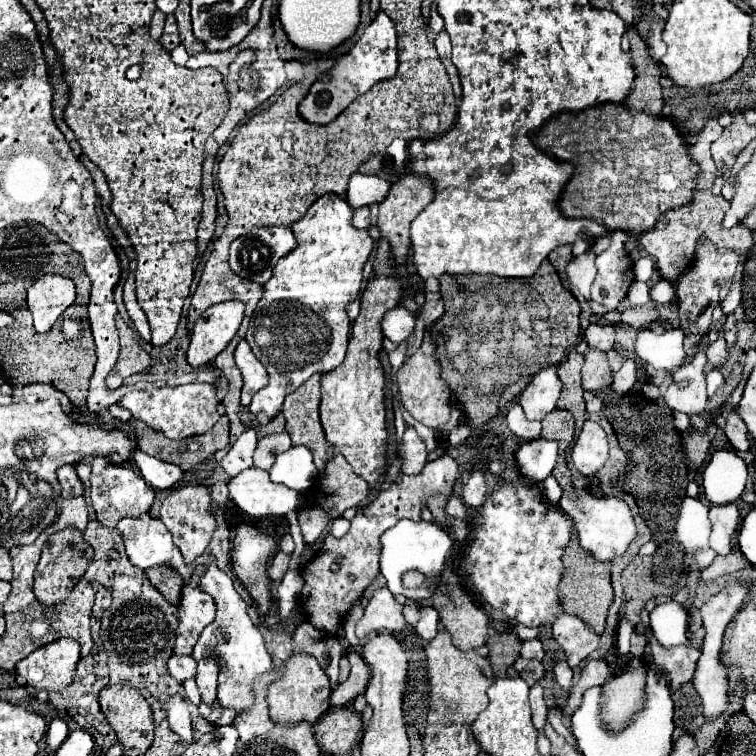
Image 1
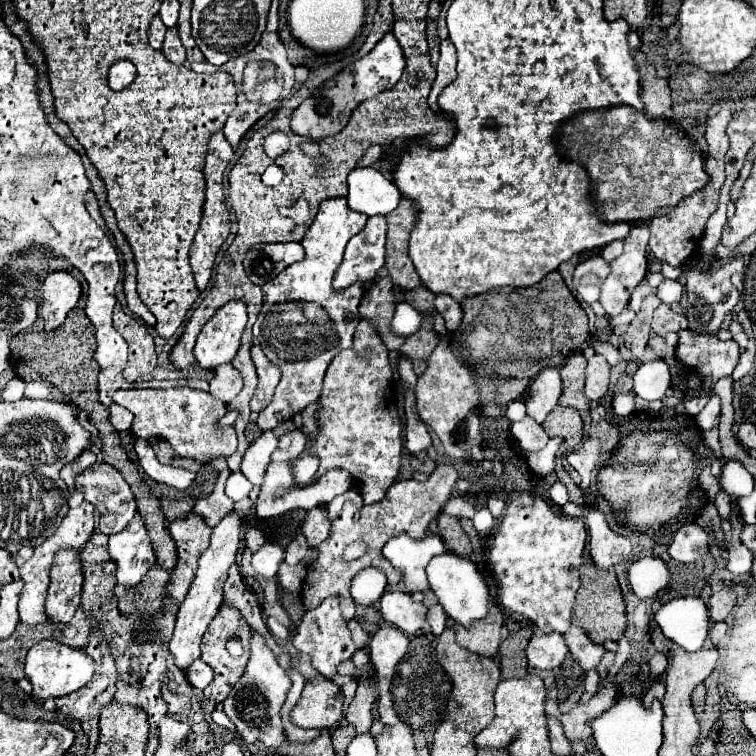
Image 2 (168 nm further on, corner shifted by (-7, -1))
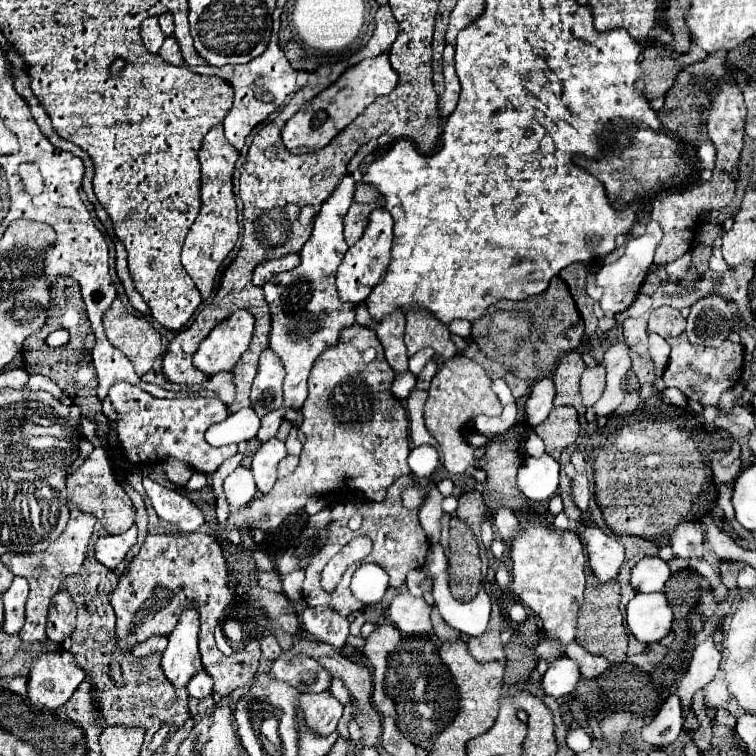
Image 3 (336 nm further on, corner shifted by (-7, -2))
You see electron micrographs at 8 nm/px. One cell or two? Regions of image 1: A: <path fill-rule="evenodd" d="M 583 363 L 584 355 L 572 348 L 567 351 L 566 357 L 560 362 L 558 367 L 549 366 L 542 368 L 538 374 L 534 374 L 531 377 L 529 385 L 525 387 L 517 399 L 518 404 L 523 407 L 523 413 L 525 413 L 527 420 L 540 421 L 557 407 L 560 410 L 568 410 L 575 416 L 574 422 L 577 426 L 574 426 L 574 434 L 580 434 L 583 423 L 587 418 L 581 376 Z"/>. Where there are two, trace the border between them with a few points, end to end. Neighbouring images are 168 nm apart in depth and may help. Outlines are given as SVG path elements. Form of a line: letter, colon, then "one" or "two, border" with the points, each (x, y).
A: two, border (557, 367), (556, 374), (561, 383), (561, 390), (556, 400), (556, 406)

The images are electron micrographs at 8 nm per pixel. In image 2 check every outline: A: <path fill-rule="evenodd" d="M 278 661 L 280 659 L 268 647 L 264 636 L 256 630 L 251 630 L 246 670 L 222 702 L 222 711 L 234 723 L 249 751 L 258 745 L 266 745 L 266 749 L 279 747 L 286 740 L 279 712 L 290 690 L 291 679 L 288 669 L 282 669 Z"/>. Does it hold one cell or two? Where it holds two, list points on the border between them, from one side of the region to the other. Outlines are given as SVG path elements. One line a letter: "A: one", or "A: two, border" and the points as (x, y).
A: one

